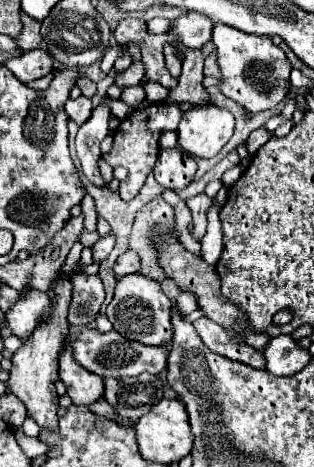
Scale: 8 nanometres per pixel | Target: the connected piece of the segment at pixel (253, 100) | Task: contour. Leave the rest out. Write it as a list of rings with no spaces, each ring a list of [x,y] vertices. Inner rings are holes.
[[[216,23],[212,41],[218,49],[216,57],[218,57],[218,69],[222,73],[220,91],[226,97],[234,99],[238,105],[242,105],[246,111],[260,113],[266,109],[274,109],[290,93],[292,65],[286,59],[284,51],[270,41],[270,37],[240,33],[238,29],[230,29],[230,25]]]

